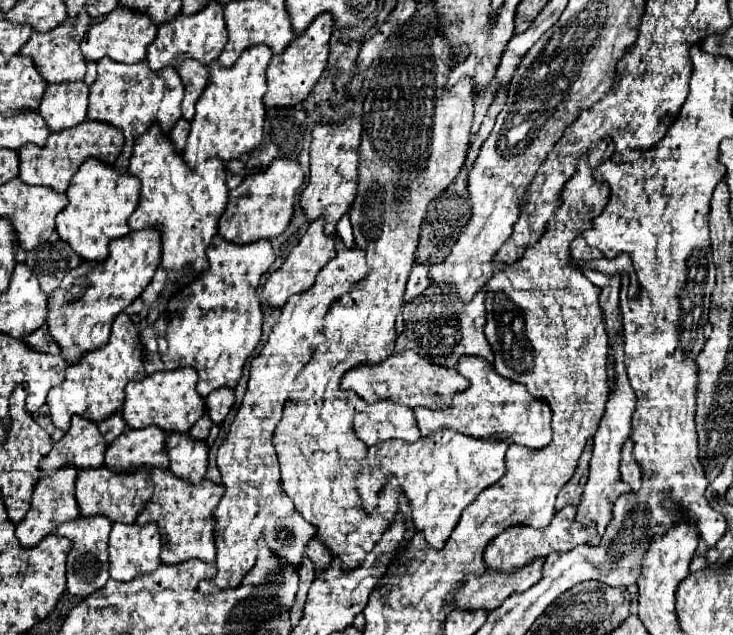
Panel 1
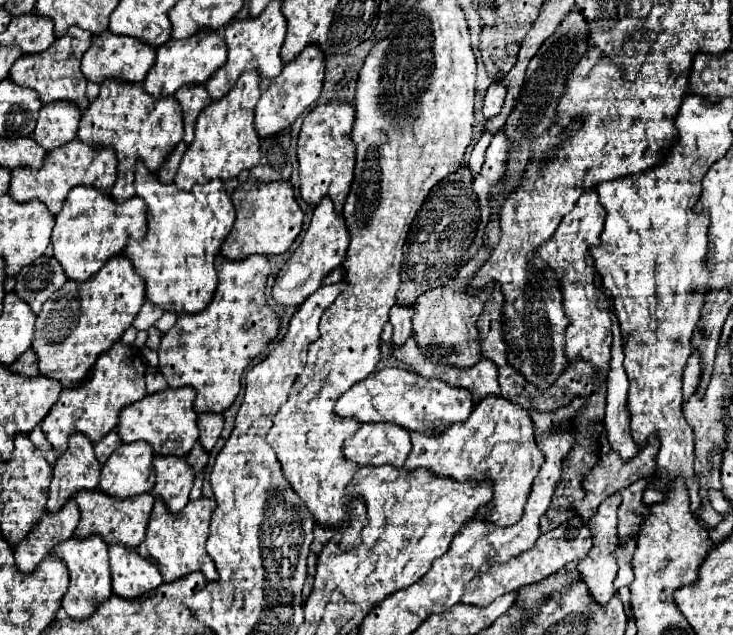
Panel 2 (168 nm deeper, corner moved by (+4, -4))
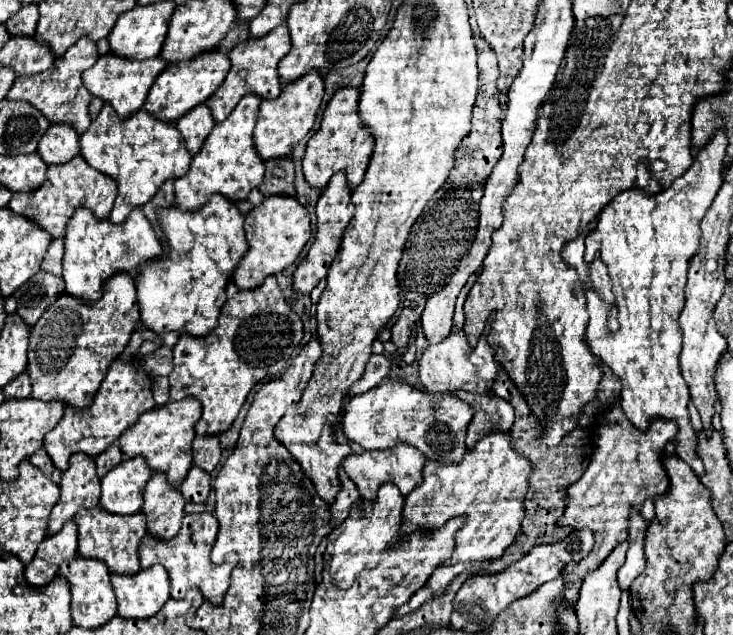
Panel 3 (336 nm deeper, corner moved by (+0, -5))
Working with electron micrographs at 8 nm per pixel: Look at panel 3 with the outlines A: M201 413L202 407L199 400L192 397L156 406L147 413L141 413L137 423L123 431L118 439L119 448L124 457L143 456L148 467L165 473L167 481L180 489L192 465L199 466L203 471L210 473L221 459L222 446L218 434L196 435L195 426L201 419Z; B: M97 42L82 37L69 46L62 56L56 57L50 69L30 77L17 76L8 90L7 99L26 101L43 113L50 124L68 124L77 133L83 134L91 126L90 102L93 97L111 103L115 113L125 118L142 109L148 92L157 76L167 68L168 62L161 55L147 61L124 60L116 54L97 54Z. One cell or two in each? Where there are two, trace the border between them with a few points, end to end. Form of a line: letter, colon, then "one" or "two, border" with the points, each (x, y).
A: two, border (195, 434), (191, 442), (191, 460), (193, 464)
B: two, border (99, 56), (81, 76), (82, 82), (93, 96)

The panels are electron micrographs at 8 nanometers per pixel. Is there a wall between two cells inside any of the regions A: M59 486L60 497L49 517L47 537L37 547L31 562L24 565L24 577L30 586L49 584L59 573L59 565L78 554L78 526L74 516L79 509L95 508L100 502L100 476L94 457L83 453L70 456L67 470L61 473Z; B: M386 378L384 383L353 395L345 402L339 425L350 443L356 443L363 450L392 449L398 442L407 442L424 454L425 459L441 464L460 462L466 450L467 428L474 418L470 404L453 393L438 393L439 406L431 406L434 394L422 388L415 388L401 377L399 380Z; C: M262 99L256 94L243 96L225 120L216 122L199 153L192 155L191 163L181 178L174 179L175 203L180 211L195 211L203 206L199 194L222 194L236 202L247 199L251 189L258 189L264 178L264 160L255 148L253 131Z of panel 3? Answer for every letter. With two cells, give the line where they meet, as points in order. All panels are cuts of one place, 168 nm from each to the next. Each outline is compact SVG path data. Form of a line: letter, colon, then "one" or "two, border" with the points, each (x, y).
A: two, border (73, 519), (69, 520), (59, 531), (48, 533)
B: one
C: one

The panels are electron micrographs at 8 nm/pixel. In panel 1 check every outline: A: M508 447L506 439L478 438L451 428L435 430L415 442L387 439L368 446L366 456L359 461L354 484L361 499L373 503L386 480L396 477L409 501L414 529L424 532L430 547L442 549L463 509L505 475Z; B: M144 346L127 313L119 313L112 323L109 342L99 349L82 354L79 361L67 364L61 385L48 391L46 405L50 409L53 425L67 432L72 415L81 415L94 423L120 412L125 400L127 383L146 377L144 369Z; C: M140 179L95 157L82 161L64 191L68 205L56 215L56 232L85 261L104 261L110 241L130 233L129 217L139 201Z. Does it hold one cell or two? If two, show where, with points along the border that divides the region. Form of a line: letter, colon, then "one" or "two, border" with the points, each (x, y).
A: one
B: one
C: one

